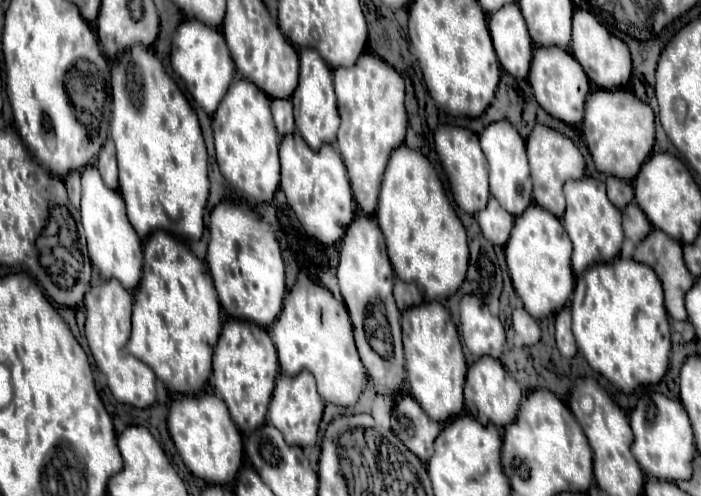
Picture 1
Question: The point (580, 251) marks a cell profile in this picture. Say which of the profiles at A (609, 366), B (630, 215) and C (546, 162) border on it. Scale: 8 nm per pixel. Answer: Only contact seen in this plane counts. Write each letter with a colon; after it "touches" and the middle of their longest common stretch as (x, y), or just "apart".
A: touches (597, 263)
B: touches (622, 226)
C: touches (564, 193)

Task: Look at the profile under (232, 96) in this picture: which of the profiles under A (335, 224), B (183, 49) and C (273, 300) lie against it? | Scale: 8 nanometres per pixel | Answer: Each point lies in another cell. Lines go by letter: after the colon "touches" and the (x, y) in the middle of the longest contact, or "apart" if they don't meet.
A: touches (279, 162)
B: touches (224, 95)
C: touches (246, 203)

